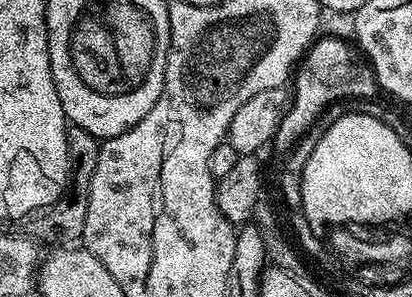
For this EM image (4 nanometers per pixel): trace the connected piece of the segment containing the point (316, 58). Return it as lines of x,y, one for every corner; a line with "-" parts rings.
323,37
314,40
296,66
291,100
277,129
277,136
271,142
271,149
278,155
289,153
295,143
299,143
307,127
311,127
311,123
315,123
317,116
333,101
343,101
346,97
372,98
376,94
373,92
378,92
379,86
373,67
360,52
352,44
349,46
337,37

